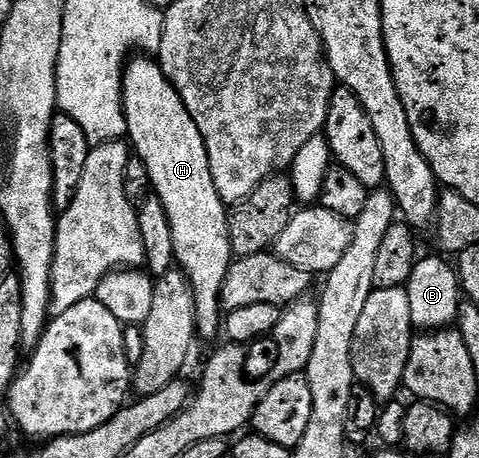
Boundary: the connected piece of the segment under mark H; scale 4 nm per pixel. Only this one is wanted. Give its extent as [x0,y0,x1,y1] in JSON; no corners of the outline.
[122,57,235,339]

